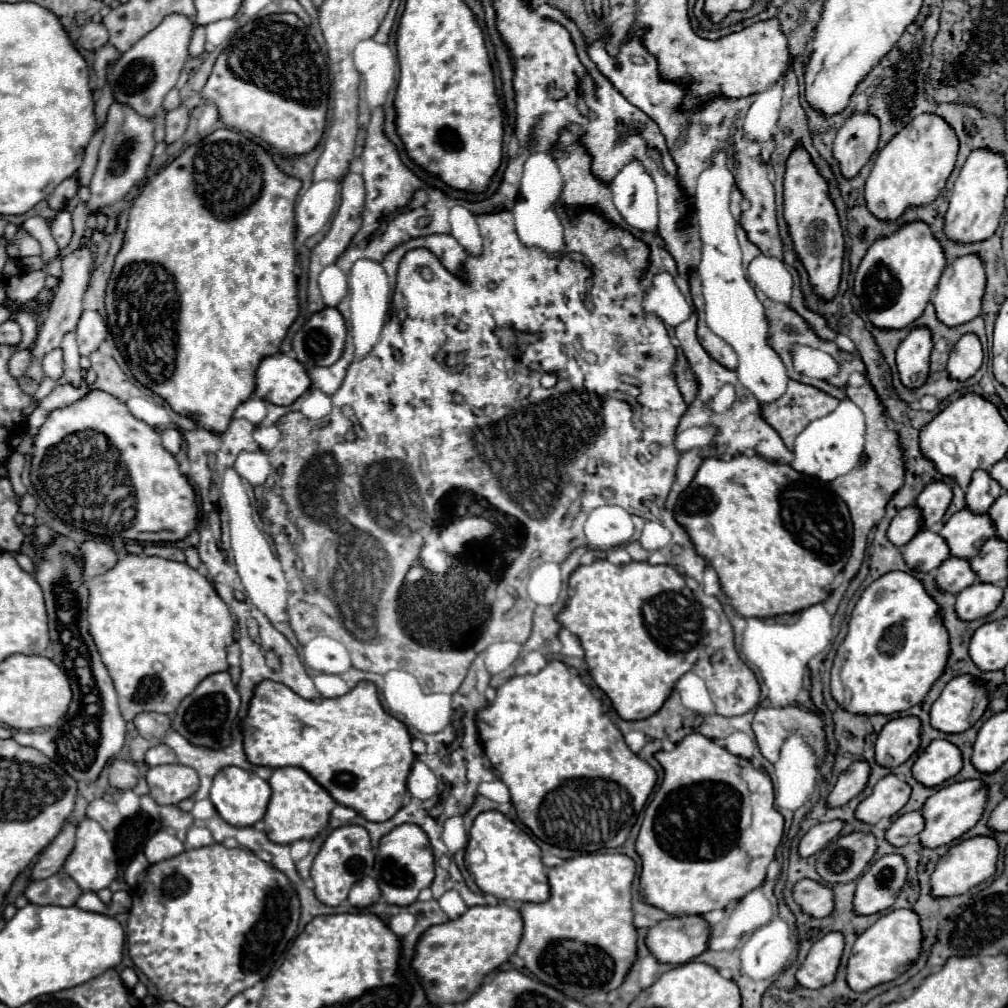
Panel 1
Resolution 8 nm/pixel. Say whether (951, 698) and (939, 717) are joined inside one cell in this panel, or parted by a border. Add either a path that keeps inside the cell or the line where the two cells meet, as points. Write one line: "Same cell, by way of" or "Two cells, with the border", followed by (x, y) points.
Same cell, by way of (943, 708)

